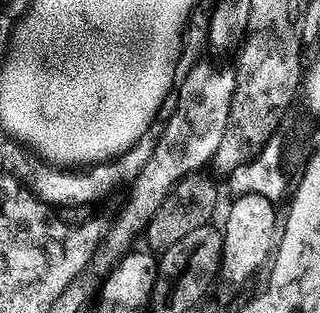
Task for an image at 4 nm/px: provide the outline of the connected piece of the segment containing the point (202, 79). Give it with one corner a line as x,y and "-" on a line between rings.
198,62
186,75
181,75
176,90
178,103
166,122
166,127
158,134
144,168
129,185
130,196
126,200
118,219
112,222
106,233
106,239
98,249
89,269
109,271
110,267
135,245
134,237
145,231
146,225
156,216
156,208
164,204
168,192
184,176
199,173
214,160
216,148
220,148
220,139
228,125
228,112
232,108
232,96
236,88
237,73
226,66
217,66
214,62

